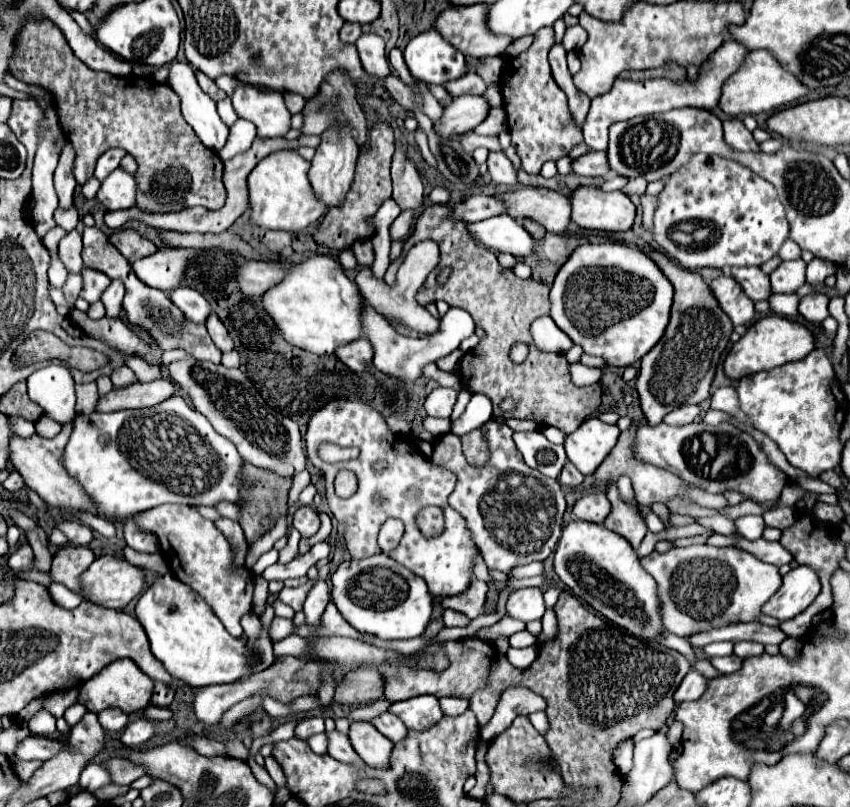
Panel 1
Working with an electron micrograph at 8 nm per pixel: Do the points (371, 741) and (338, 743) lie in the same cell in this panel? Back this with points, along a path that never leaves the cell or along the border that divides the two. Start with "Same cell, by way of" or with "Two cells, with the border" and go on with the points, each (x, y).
Two cells, with the border (347, 735), (355, 752), (362, 758), (364, 765)

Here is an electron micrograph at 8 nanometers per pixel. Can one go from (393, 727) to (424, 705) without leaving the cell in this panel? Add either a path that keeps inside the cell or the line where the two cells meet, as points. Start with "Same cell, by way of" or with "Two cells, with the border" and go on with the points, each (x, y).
Two cells, with the border (389, 711), (391, 714), (394, 714), (397, 718), (400, 718), (403, 721), (403, 724), (408, 728), (408, 731)

